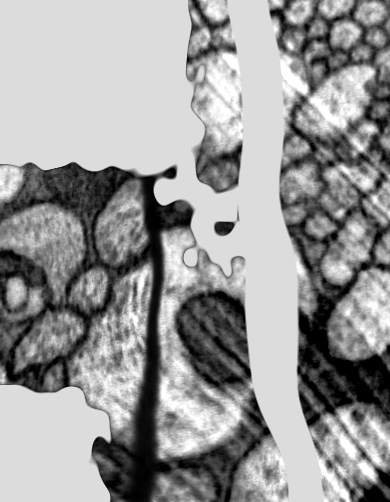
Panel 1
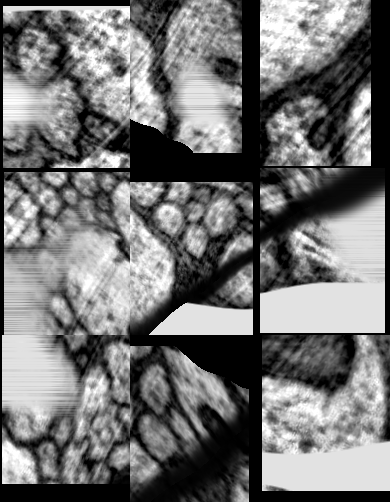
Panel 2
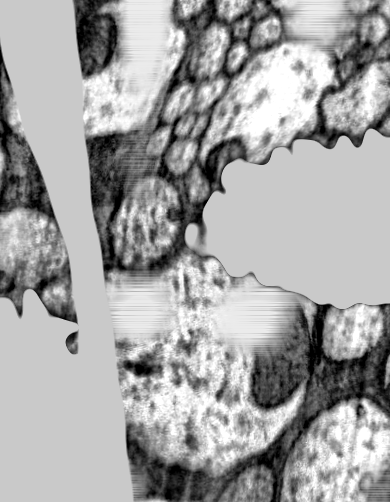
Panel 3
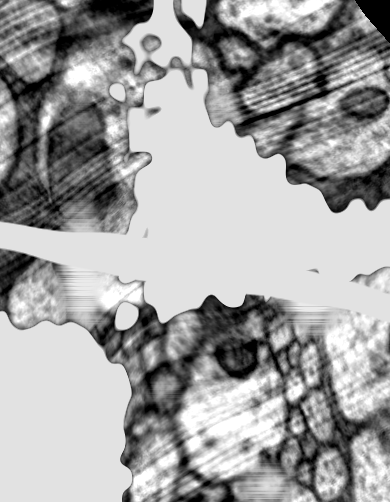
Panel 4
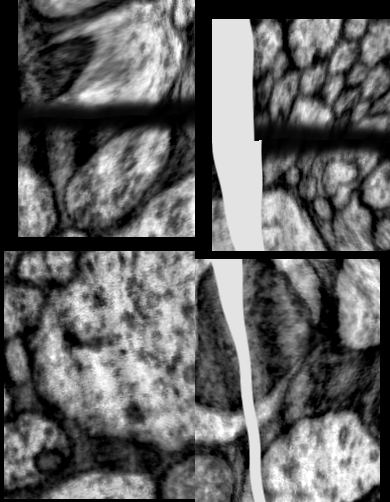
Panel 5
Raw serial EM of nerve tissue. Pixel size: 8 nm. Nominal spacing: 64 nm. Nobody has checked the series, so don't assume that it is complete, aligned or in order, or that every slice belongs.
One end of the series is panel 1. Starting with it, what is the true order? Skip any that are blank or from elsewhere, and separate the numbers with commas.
1, 2, 3, 5, 4

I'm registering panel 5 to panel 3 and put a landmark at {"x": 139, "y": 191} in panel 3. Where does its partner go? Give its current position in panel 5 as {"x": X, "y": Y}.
{"x": 121, "y": 142}

